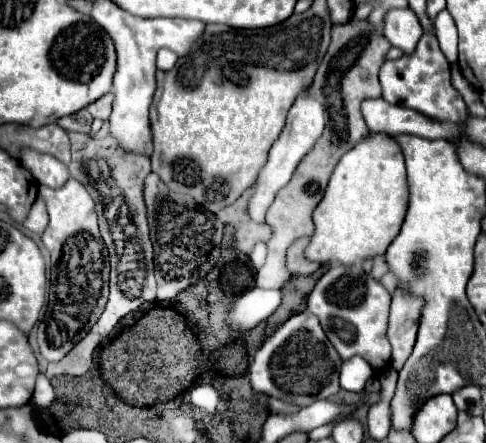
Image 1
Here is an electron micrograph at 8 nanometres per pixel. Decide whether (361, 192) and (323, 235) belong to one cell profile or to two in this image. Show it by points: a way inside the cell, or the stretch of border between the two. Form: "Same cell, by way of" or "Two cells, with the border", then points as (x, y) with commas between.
Same cell, by way of (352, 224)

